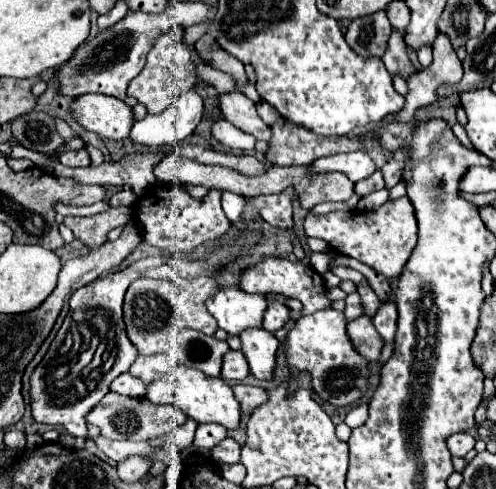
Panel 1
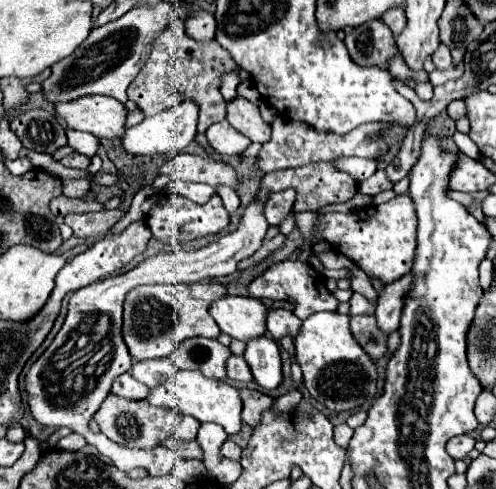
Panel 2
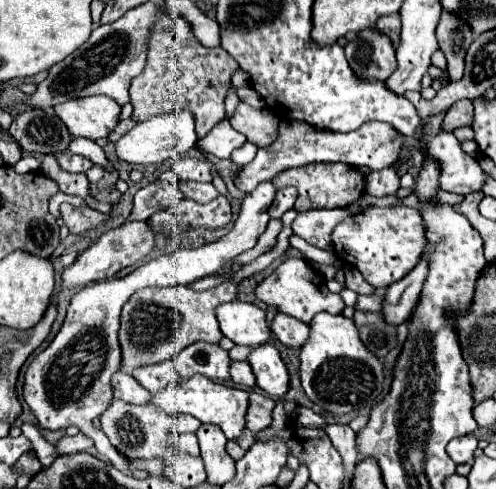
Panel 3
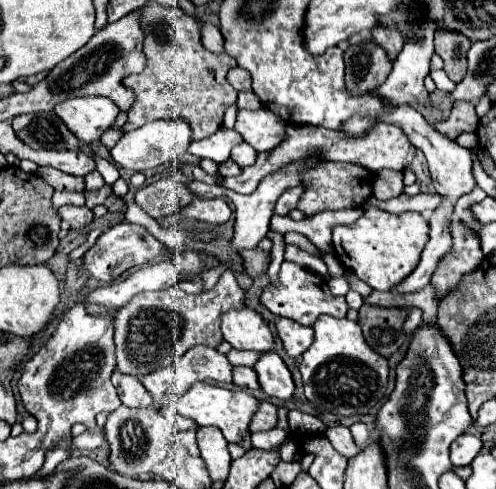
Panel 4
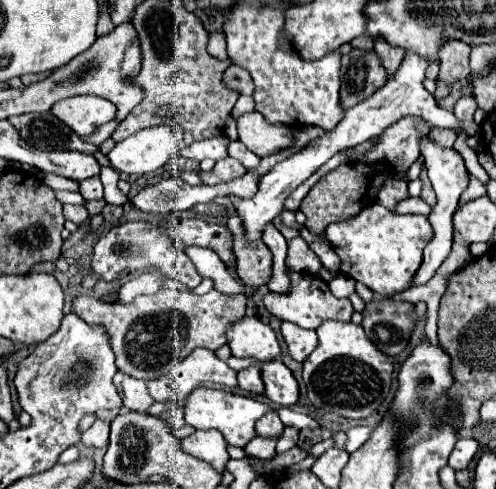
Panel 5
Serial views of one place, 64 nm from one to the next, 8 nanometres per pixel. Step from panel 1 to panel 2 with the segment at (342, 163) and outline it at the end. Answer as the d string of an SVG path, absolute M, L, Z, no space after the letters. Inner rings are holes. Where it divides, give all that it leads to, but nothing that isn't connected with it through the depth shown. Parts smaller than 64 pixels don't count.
M339 158L334 161L334 165L344 172L350 172L352 178L356 178L358 182L362 182L364 178L368 178L376 172L376 164L372 164L372 160L364 158Z

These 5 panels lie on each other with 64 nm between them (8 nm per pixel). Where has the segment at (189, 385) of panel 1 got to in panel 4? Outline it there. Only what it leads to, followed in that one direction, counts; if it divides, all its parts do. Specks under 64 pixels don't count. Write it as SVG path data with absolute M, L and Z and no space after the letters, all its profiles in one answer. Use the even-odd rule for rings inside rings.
M198 382L178 402L174 402L170 406L174 406L182 416L194 420L198 426L220 428L228 442L238 444L250 432L250 420L258 410L258 400L246 390L226 390L226 388L218 388L218 386Z

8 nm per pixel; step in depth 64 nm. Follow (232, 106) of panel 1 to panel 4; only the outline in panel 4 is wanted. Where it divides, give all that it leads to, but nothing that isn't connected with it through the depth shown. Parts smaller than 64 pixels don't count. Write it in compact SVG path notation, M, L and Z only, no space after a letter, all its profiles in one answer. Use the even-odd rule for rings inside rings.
M266 108L240 110L234 128L256 152L270 152L286 138L286 124Z

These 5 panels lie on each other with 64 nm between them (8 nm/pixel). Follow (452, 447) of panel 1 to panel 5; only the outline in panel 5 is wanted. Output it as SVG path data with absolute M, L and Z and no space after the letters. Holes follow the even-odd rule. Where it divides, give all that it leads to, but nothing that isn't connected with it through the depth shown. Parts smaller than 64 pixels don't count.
M460 438L450 454L450 460L448 460L448 466L452 466L454 470L464 470L468 468L468 464L472 462L472 456L478 452L480 444L474 440L474 438Z

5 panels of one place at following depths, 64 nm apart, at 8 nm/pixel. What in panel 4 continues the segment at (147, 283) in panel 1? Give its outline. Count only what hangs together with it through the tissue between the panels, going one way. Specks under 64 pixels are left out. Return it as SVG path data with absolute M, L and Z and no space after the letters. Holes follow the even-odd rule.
M226 270L216 288L200 292L196 296L172 286L168 290L140 292L126 306L116 312L114 318L114 344L116 344L116 368L122 374L144 376L162 366L170 366L190 348L204 344L216 348L224 338L220 332L222 314L234 308L244 308L244 292L232 274Z

